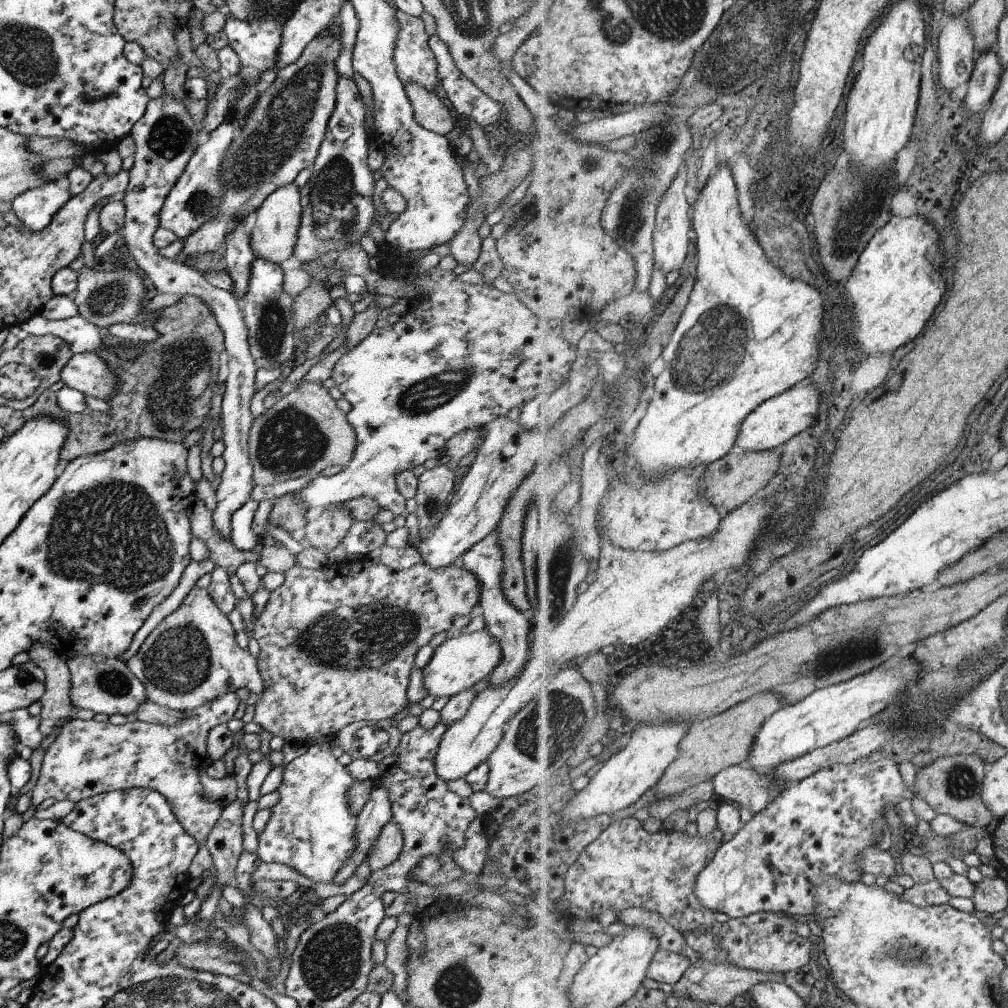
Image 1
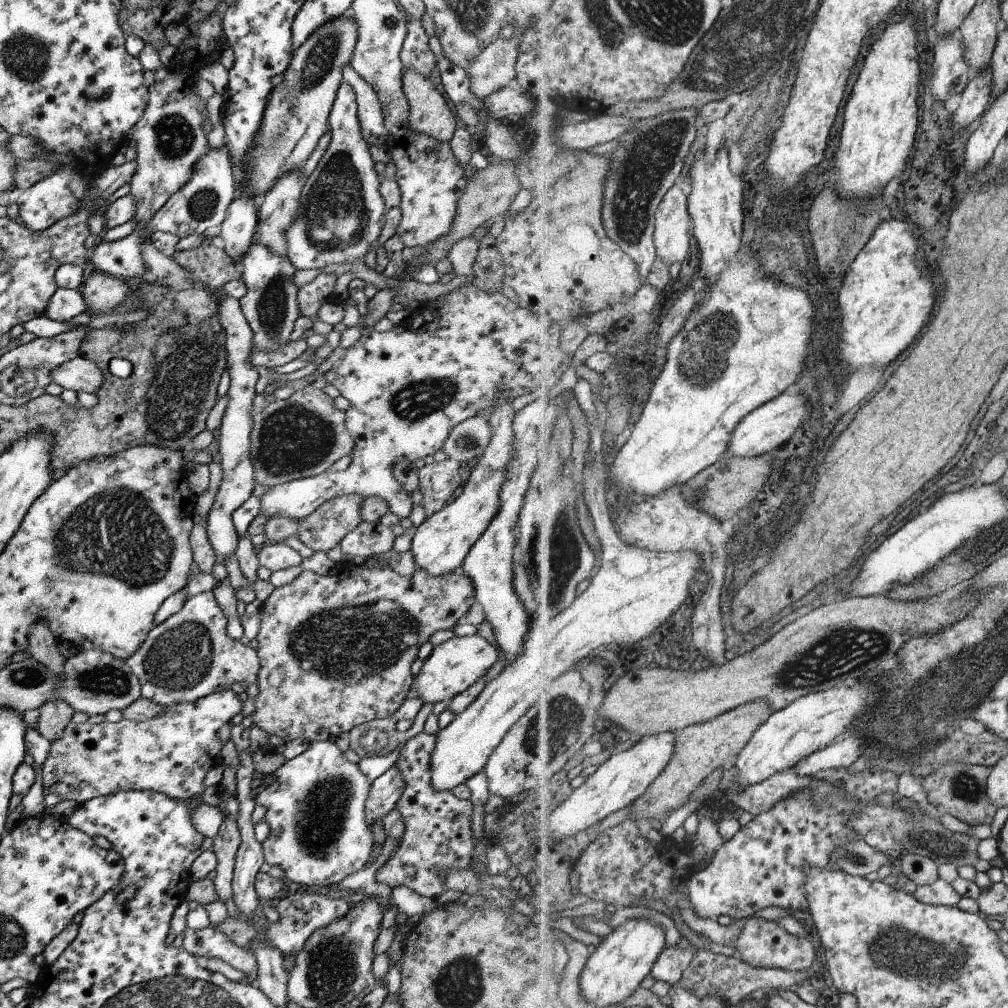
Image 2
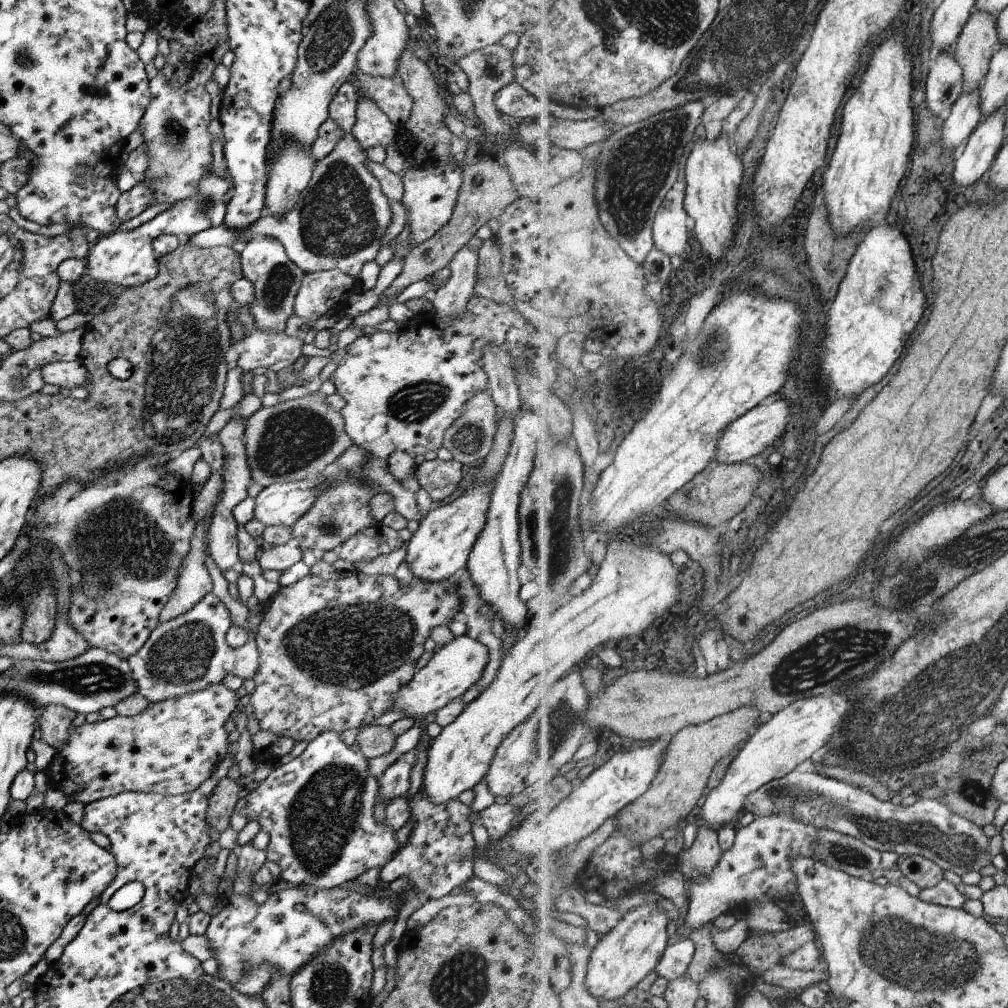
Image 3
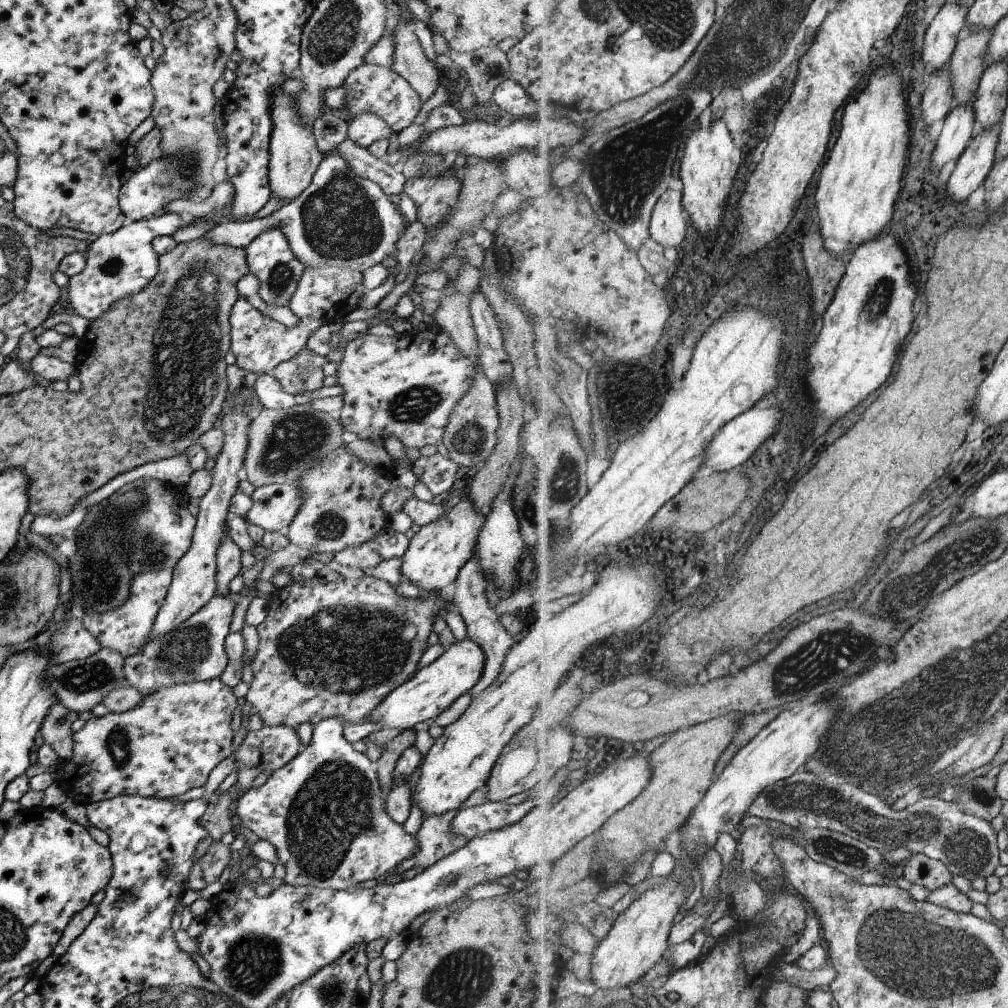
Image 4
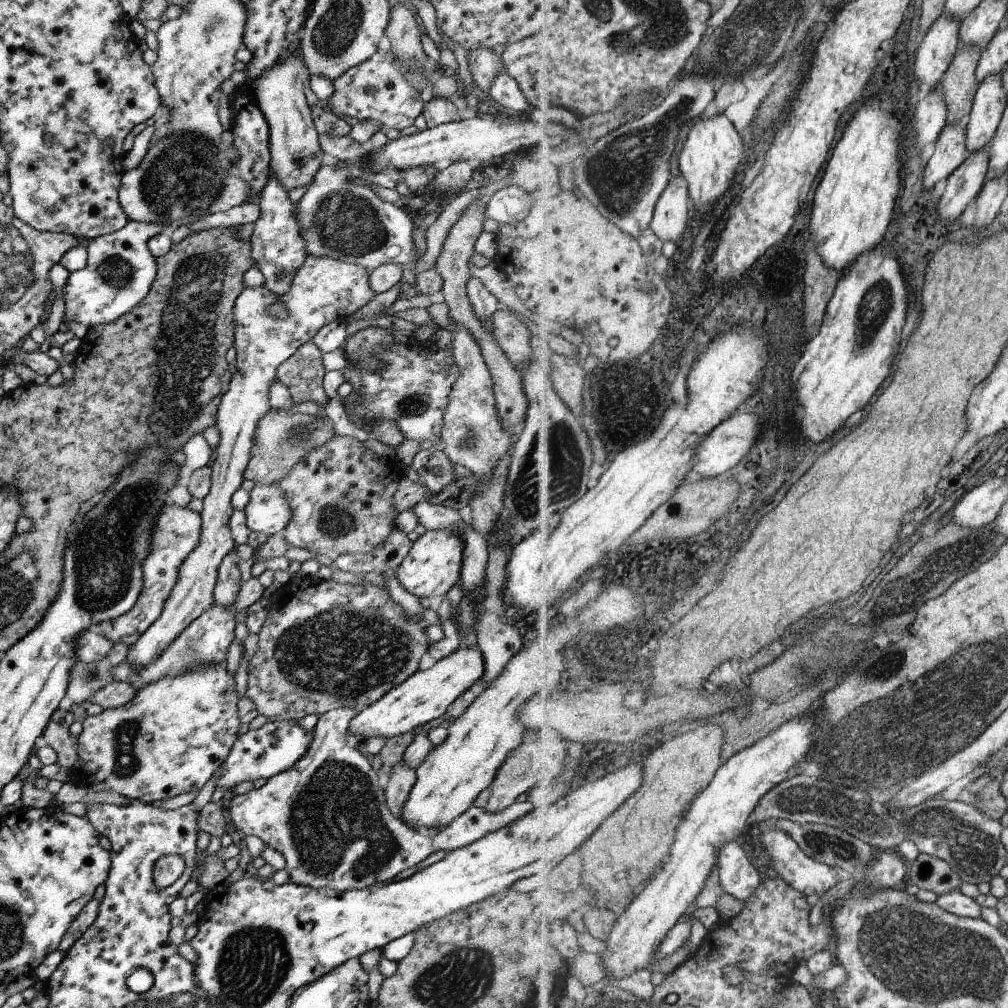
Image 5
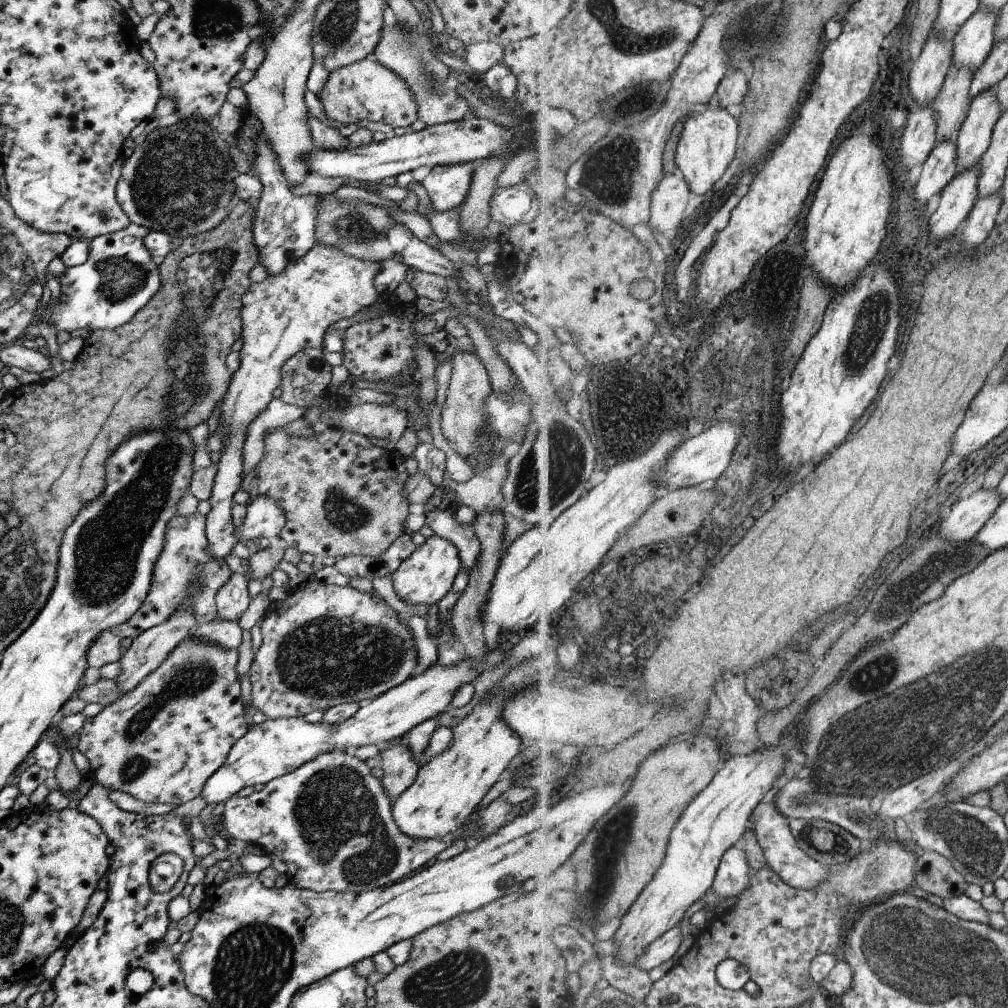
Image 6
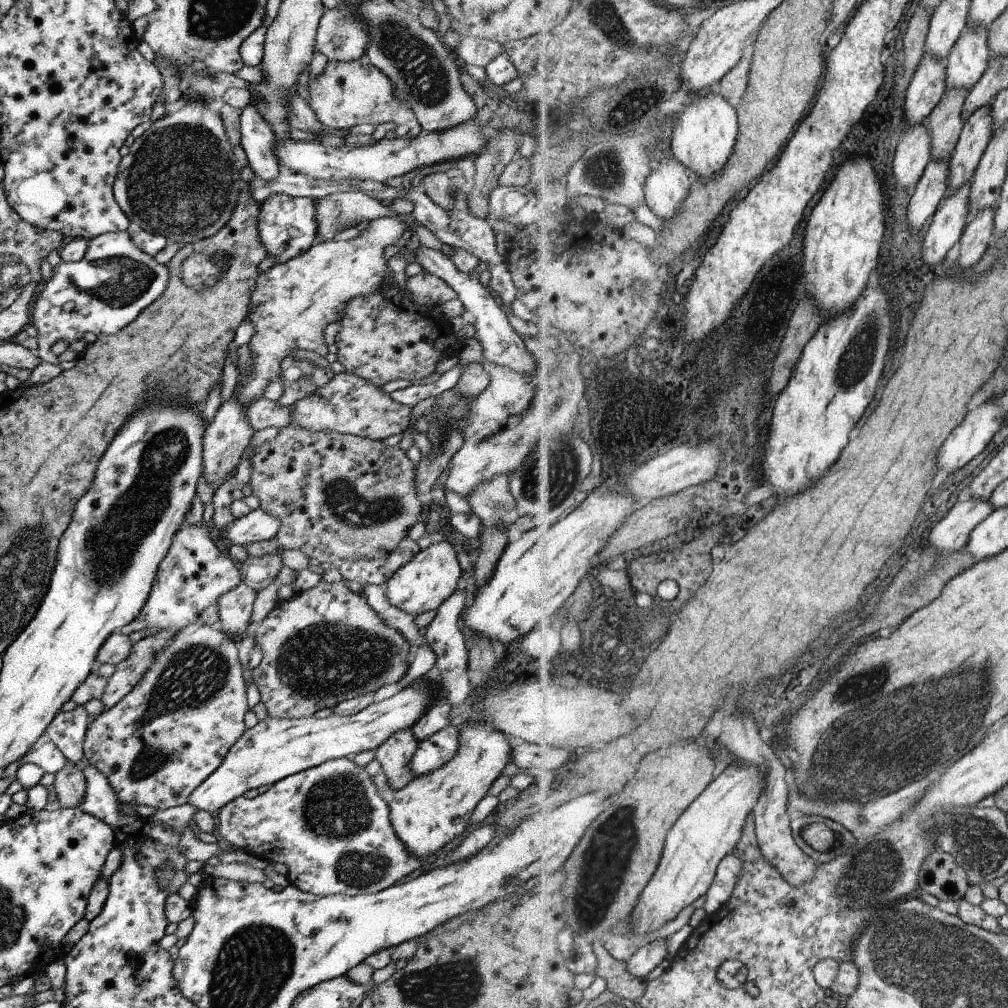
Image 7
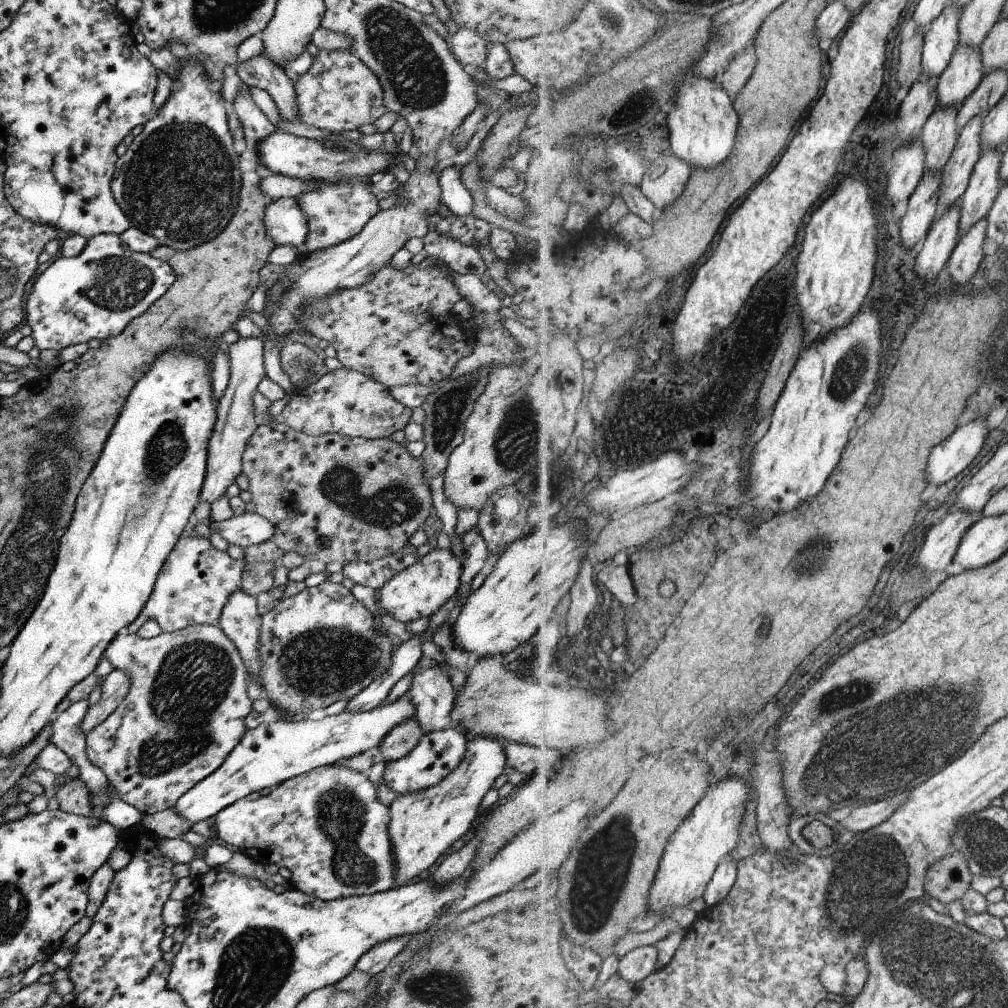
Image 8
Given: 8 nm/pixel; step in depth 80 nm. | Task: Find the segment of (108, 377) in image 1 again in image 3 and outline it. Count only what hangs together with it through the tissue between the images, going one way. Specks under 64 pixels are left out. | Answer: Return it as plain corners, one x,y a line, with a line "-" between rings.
77,360
55,361
43,365
40,370
43,382
59,388
75,388
88,382
88,370

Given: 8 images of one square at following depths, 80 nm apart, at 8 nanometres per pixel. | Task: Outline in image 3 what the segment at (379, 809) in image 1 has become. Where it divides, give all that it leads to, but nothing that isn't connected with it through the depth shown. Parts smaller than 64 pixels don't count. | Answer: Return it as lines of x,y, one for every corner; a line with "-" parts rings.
412,749
397,756
397,760
381,774
381,778
377,780
379,786
377,796
381,798
381,802
387,804
397,796
406,796
405,793
409,788
409,773
415,762
415,751

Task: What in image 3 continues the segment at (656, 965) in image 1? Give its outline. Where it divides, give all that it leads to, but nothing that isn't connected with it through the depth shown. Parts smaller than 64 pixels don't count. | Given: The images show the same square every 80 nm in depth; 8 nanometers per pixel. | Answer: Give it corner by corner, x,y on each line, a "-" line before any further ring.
691,938
674,939
657,966
657,976
665,978
668,982
686,976
695,952
695,942

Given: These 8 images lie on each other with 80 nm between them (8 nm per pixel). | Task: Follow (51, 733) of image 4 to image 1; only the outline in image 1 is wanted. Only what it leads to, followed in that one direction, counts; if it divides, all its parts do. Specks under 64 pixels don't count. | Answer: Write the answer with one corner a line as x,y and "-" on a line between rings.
33,645
27,653
44,674
44,691
38,698
41,704
38,729
45,737
51,734
59,720
69,719
72,708
68,697
70,674
66,660
48,645

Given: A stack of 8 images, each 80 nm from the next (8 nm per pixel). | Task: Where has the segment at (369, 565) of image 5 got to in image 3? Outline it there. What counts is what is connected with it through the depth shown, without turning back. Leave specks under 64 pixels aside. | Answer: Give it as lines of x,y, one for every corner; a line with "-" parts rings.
380,523
363,528
355,536
347,538
341,544
339,559
350,563
371,561
379,555
386,555
397,550
403,544
403,540
397,536
397,532

